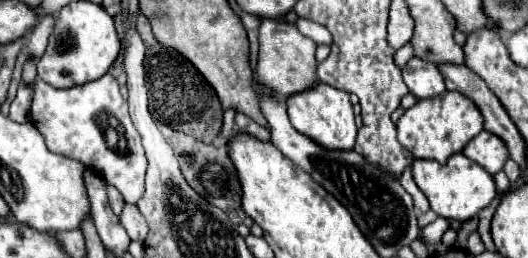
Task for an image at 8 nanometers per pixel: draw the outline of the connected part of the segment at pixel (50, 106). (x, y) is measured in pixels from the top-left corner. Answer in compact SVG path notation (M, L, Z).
M112 74L68 90L36 80L30 118L46 138L46 146L52 152L70 156L72 160L82 162L86 168L96 170L124 196L128 204L136 204L140 200L146 176L146 156L142 152L140 136L128 116L128 104L122 98L120 86Z

